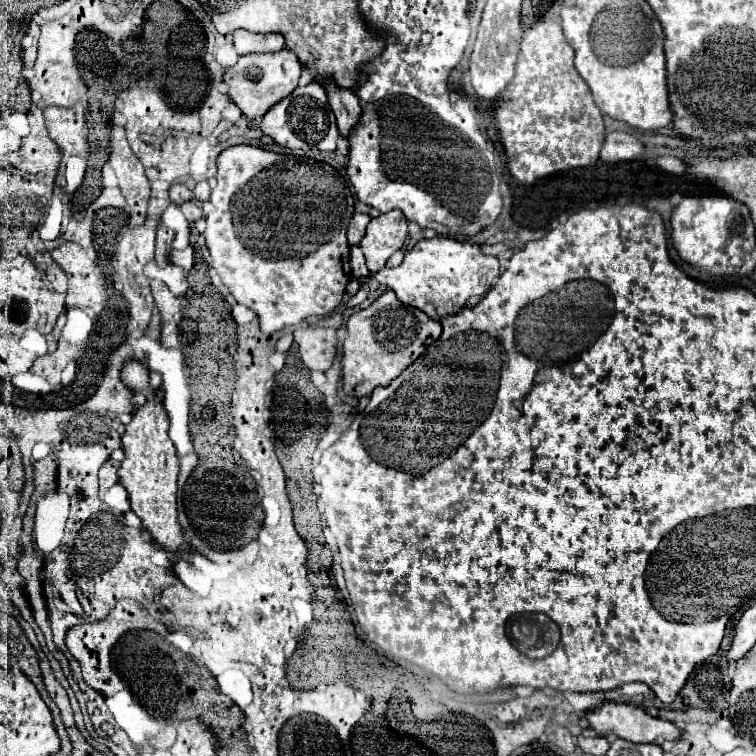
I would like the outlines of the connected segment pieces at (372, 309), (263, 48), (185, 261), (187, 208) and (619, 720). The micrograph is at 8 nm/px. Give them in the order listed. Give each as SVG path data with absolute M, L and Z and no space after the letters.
M392 289L382 293L368 309L352 313L346 325L348 333L342 345L342 381L344 393L350 397L370 397L376 387L388 385L442 333L440 321L430 319L420 309L406 307L398 301Z
M234 31L232 33L234 47L238 55L248 55L248 53L272 53L284 49L284 37L276 35L252 35L248 31Z
M188 247L188 249L184 249L184 251L172 251L172 253L170 253L170 263L180 265L180 267L184 267L184 269L188 271L188 269L192 267L192 263L194 263L192 247Z
M188 201L188 203L180 205L180 211L184 213L184 217L188 221L198 221L202 217L202 209L200 209L200 205L196 201Z
M606 701L602 707L590 711L586 719L598 735L616 735L632 743L662 745L666 741L678 741L682 737L682 731L674 723L652 717L644 709L630 703Z

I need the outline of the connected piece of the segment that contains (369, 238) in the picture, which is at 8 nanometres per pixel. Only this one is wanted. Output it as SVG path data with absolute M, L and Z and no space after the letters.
M388 211L374 217L360 241L366 265L370 271L378 271L390 259L392 253L400 251L408 235L408 221L400 211Z

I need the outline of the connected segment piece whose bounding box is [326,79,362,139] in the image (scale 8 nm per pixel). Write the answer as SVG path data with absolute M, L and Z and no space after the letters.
M330 79L326 81L326 93L328 93L328 103L332 105L332 111L336 113L340 135L344 139L348 139L352 129L356 127L360 115L362 115L360 101L352 91L336 89L336 85Z

